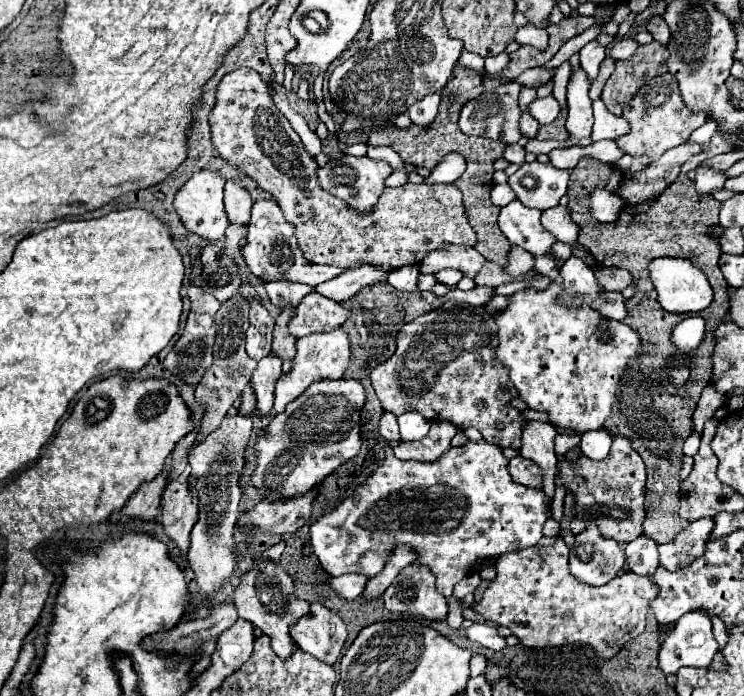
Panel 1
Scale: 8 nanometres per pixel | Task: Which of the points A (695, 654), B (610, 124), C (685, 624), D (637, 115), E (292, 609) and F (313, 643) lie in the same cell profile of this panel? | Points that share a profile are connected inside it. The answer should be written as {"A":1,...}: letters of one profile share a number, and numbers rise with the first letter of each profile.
{"A":1,"B":2,"C":1,"D":3,"E":4,"F":5}

